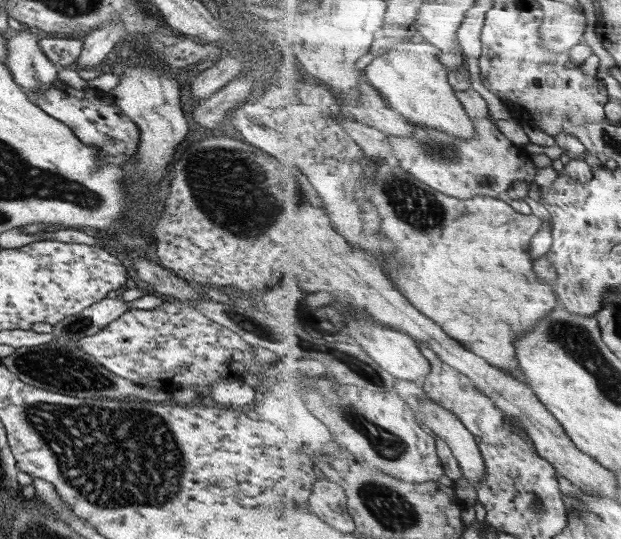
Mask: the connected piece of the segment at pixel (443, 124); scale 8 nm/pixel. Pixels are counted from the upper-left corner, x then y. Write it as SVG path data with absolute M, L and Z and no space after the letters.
M425 41L396 44L381 56L376 56L364 69L369 81L388 102L388 106L406 116L409 121L433 127L454 137L471 139L477 135L477 125L460 103L454 86L448 81L446 65L440 61L441 49Z

